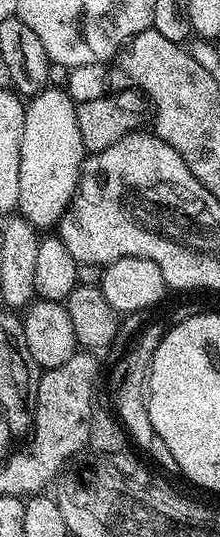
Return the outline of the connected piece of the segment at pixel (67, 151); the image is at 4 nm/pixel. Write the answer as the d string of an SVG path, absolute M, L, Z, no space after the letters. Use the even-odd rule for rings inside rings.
M48 86L27 103L24 142L20 142L20 198L17 211L33 228L50 230L57 225L78 190L84 149L76 126L75 97Z

